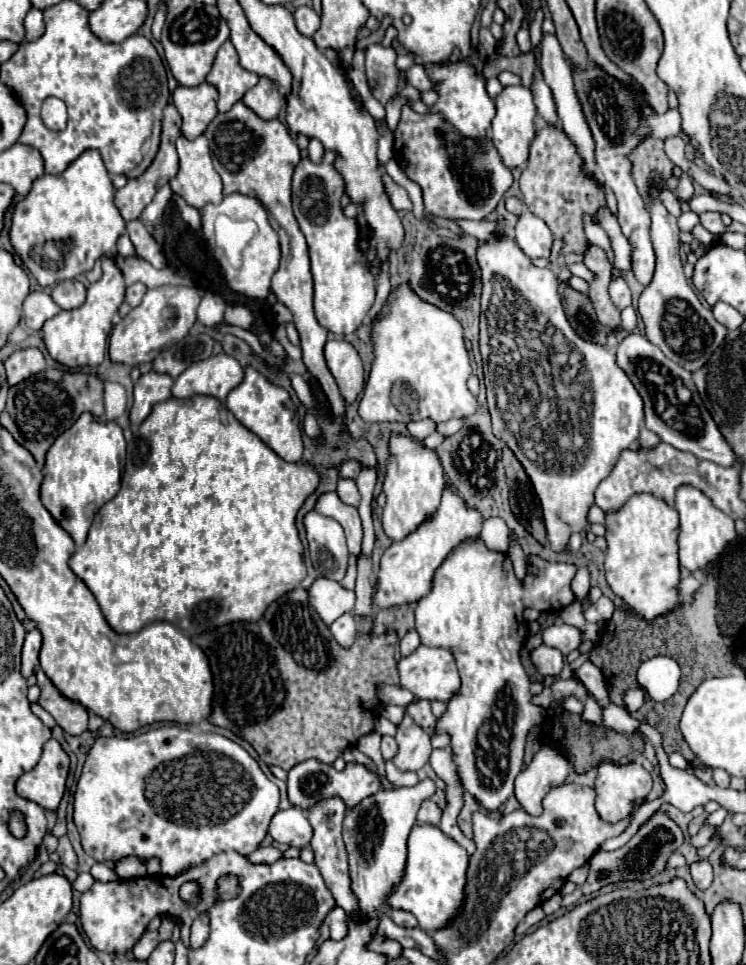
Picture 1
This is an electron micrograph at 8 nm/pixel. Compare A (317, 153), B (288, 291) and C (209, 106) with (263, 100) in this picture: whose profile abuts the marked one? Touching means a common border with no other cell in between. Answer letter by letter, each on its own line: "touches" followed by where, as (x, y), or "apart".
A: apart
B: touches (255, 112)
C: apart

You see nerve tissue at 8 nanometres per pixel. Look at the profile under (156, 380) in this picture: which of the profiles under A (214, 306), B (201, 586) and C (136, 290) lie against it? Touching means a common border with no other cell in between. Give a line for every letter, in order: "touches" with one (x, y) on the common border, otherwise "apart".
A: apart
B: touches (151, 410)
C: apart

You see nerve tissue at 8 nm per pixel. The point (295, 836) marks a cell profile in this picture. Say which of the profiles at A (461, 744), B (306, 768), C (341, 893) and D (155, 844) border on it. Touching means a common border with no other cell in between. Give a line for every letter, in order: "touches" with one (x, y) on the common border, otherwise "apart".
A: apart
B: touches (299, 808)
C: touches (311, 827)
D: touches (270, 820)

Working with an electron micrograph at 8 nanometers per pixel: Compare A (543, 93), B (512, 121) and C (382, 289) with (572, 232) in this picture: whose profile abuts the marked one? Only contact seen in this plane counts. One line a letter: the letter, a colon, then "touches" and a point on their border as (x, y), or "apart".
A: touches (551, 125)
B: touches (528, 149)
C: apart

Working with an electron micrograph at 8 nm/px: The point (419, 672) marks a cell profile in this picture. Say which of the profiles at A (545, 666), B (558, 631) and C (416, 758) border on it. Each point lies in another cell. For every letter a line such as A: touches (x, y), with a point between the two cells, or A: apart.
A: apart
B: apart
C: apart

